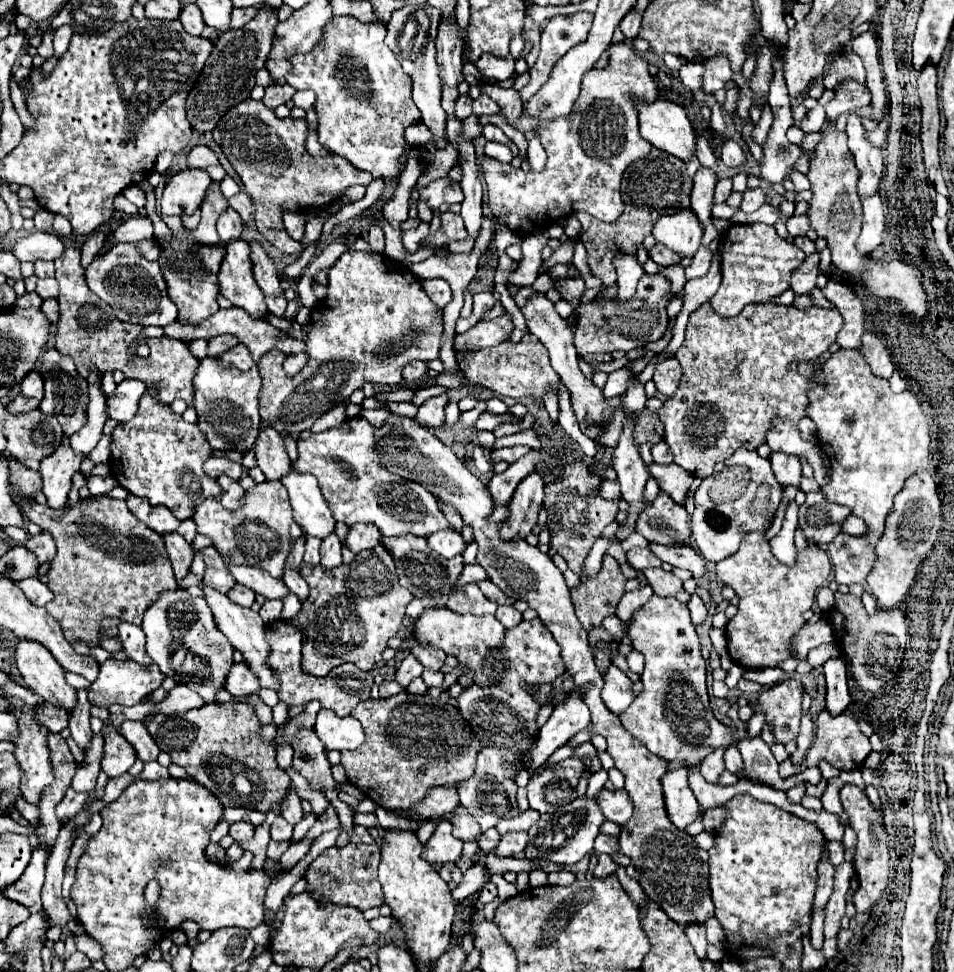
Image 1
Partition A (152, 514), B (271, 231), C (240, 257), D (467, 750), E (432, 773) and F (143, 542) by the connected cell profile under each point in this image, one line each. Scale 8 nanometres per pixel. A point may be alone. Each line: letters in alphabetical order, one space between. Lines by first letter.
A
B
C
D E
F

